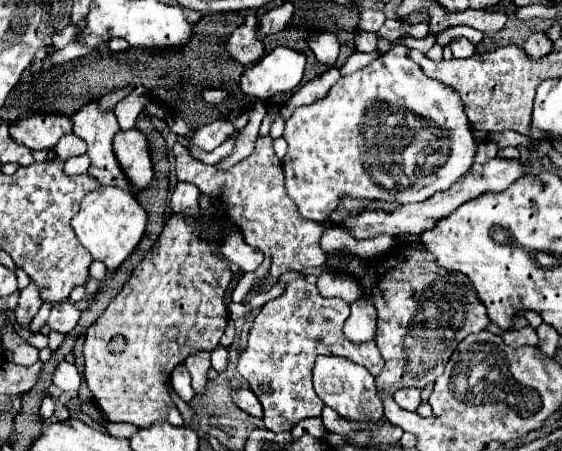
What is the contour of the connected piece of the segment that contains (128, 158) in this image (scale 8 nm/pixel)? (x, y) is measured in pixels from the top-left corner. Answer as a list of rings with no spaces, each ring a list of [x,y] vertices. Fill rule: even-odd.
[[[119,131],[113,137],[113,153],[127,181],[133,185],[135,195],[151,183],[153,167],[149,157],[149,143],[141,131]]]

